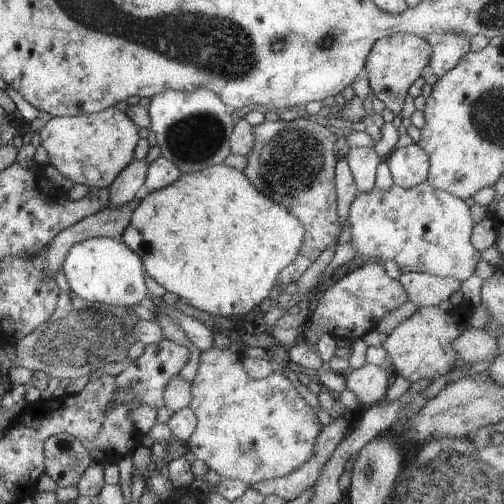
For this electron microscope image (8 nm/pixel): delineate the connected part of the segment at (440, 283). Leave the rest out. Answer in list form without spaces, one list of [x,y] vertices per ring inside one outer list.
[[[402,273],[399,281],[405,288],[407,301],[420,307],[438,307],[440,302],[448,300],[460,291],[461,282],[448,277],[439,277],[428,273]]]

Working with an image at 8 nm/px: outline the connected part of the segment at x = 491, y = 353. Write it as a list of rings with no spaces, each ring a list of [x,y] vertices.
[[[470,327],[463,330],[453,341],[451,347],[458,358],[466,362],[480,362],[498,356],[498,342],[484,328]]]

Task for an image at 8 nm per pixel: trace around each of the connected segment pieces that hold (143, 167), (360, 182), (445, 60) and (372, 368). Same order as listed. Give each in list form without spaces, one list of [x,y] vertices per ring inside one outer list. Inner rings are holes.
[[[134,159],[114,179],[110,186],[108,207],[117,207],[132,200],[138,193],[143,193],[149,164],[146,159]]]
[[[374,147],[351,148],[346,160],[352,171],[357,192],[363,193],[375,188],[378,165],[383,161]]]
[[[458,33],[431,34],[425,37],[432,45],[432,54],[429,62],[432,72],[441,77],[470,50],[470,40],[466,35]]]
[[[366,363],[344,377],[347,389],[356,394],[356,398],[362,404],[362,409],[365,409],[384,400],[390,375],[391,372],[388,372],[388,370],[384,370],[372,363]]]

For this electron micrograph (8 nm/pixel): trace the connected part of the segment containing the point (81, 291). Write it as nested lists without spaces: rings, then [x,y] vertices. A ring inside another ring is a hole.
[[[92,237],[76,243],[66,255],[64,274],[71,291],[91,303],[132,307],[146,298],[145,268],[141,258],[123,241]]]

